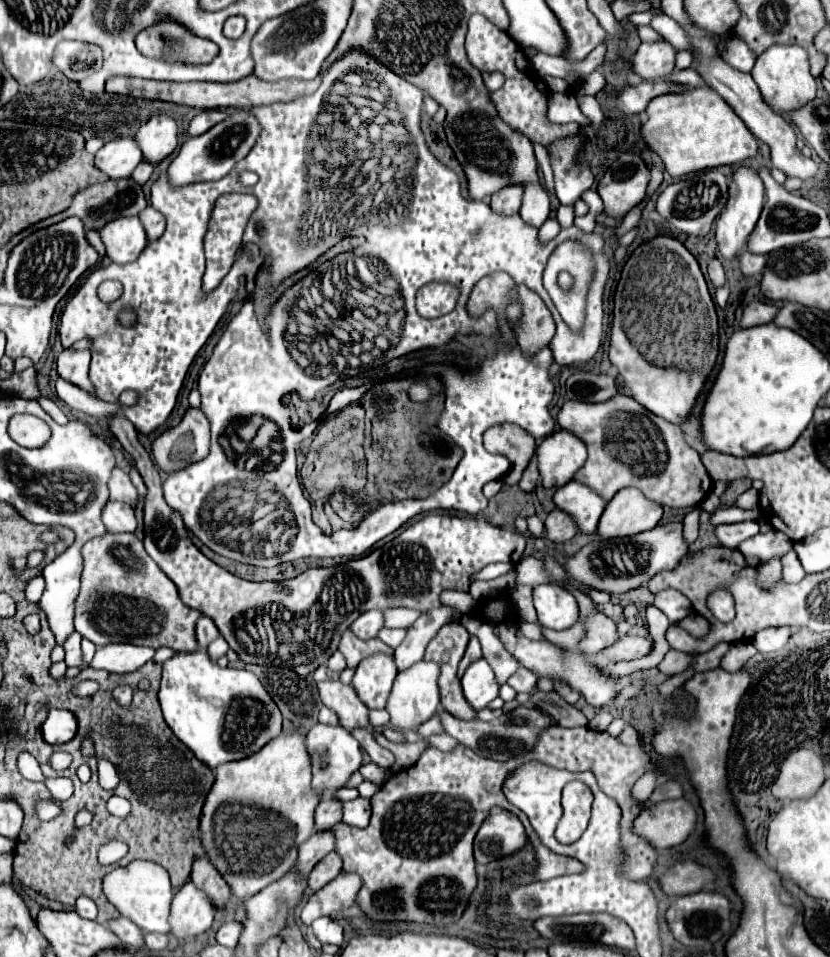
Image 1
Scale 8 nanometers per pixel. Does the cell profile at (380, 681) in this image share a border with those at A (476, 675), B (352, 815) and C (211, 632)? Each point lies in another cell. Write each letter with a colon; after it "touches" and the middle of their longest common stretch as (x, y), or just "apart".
A: apart
B: apart
C: apart

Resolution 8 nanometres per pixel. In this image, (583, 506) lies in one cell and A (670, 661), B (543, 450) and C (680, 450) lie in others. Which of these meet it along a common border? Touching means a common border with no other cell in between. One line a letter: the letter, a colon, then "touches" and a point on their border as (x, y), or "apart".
A: apart
B: touches (564, 483)
C: touches (590, 489)

